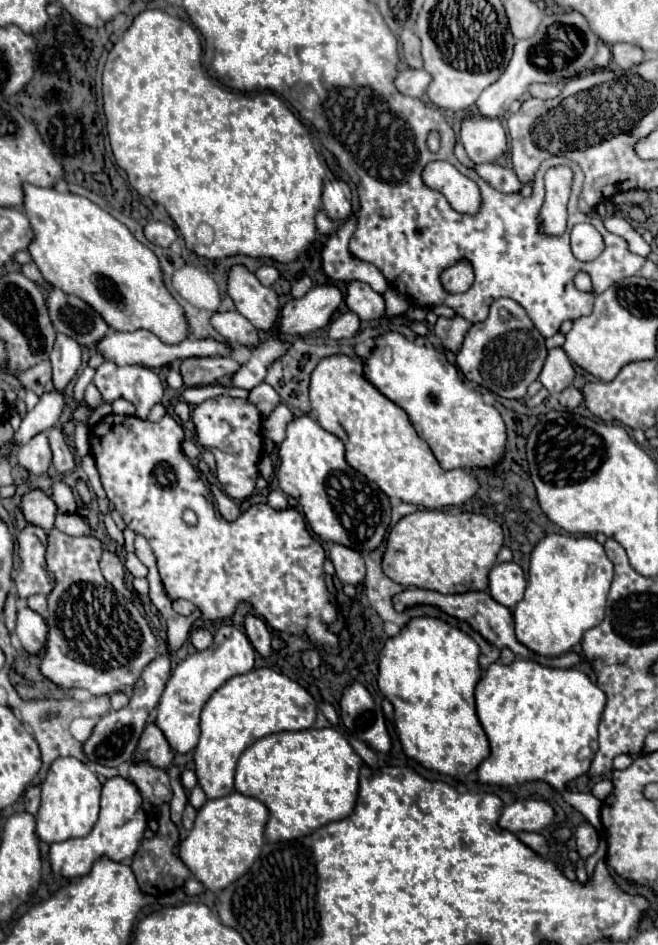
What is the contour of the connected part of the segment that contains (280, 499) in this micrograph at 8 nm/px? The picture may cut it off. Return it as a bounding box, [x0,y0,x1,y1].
[268,490,288,510]

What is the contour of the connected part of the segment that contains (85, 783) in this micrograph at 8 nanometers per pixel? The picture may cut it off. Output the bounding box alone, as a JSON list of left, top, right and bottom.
[36,758,102,844]

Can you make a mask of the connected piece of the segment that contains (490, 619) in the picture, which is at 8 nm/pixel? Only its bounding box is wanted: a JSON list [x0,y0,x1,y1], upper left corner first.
[394,588,582,668]

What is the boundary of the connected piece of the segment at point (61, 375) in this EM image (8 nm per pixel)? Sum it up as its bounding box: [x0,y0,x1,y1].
[50,334,82,390]

